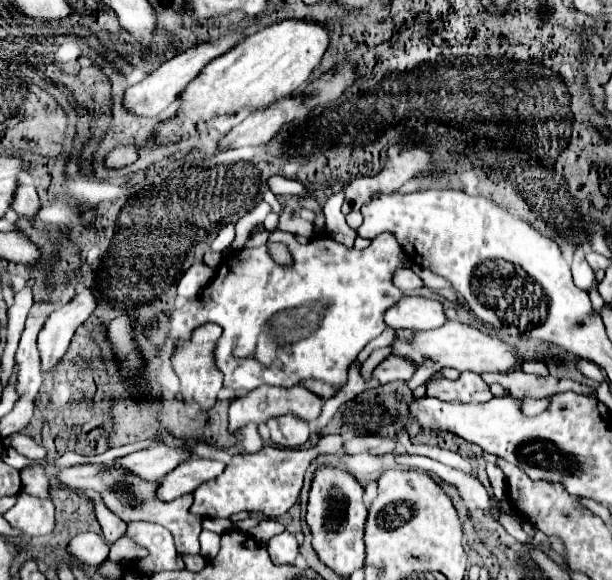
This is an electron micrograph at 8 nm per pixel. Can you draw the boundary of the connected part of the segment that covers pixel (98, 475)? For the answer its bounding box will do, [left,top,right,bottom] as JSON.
[60,464,202,554]

